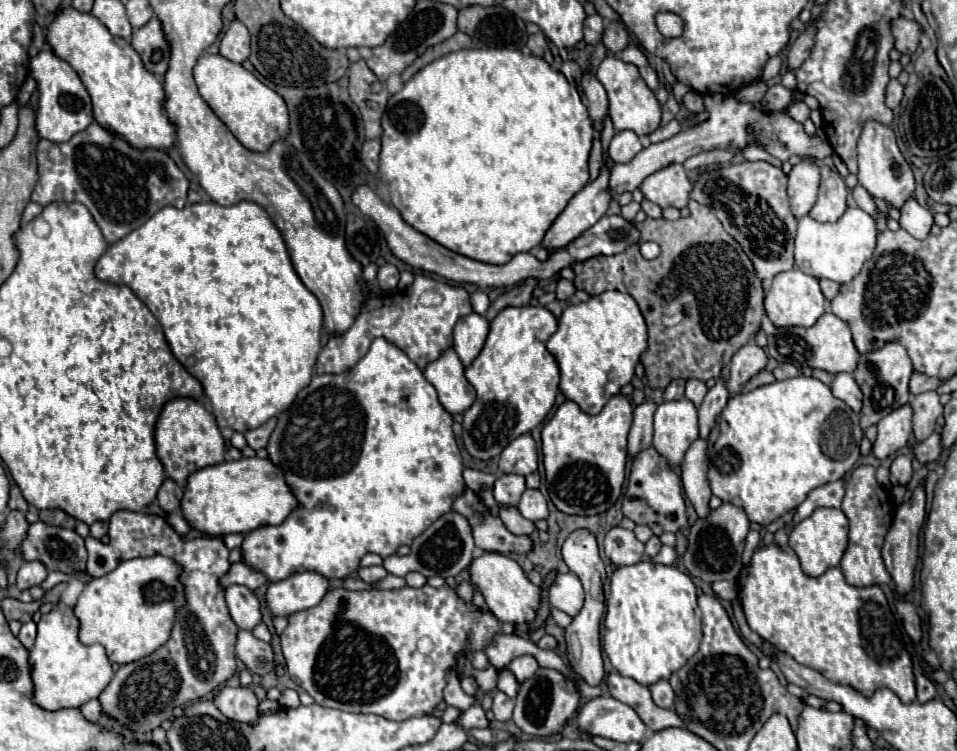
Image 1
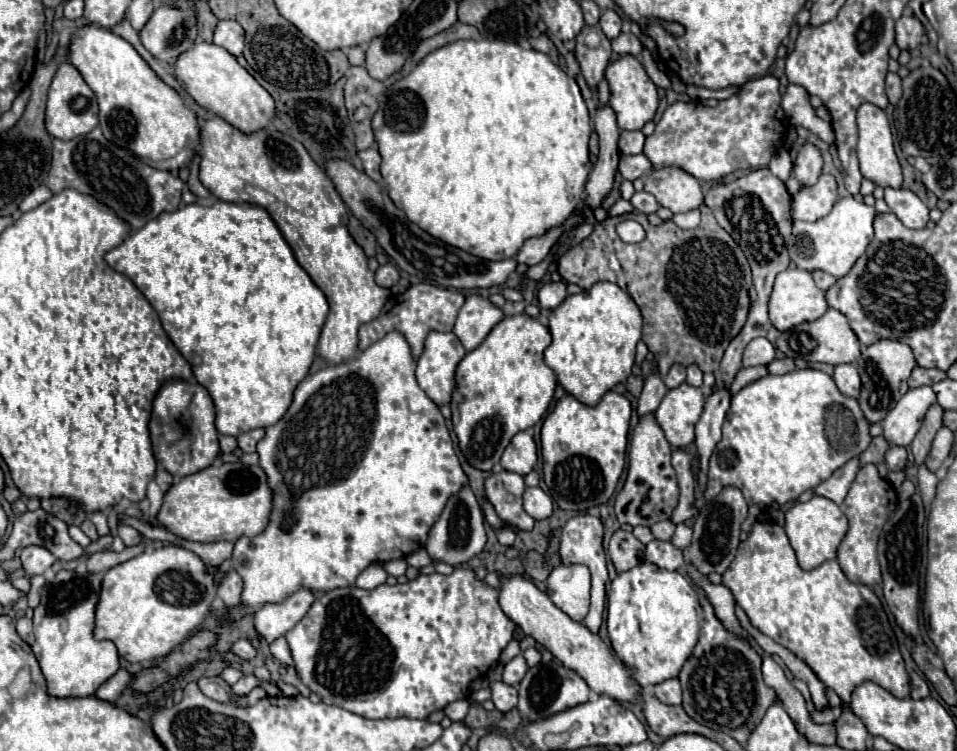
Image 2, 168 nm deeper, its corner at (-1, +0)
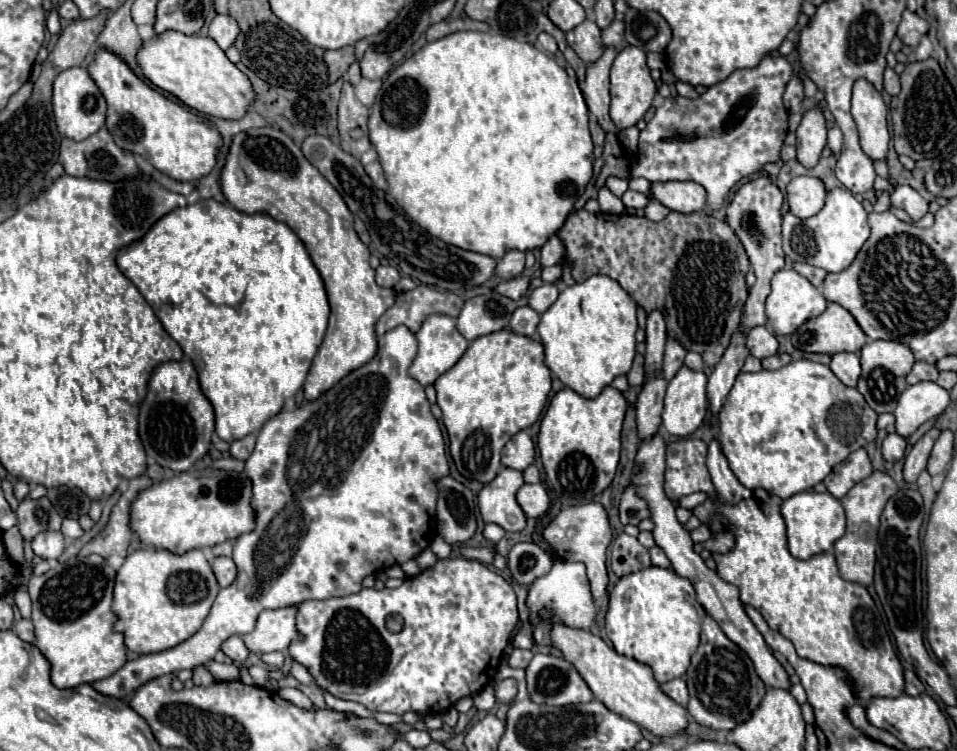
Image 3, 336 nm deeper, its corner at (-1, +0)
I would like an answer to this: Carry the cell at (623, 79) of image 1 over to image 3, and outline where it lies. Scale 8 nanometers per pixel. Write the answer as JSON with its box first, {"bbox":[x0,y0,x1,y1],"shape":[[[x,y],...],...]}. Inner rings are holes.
{"bbox":[610,46,656,130],"shape":[[[624,46],[618,52],[618,56],[612,64],[612,70],[610,70],[610,98],[612,98],[610,118],[612,118],[612,122],[620,130],[634,126],[646,114],[646,110],[652,106],[654,94],[656,94],[656,84],[650,76],[650,68],[646,66],[646,52],[636,46]]]}

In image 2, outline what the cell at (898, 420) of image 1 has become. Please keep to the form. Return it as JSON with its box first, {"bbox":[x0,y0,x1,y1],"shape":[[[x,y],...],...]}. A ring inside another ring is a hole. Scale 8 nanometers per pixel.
{"bbox":[882,386,936,448],"shape":[[[930,386],[908,390],[898,400],[894,410],[890,410],[890,414],[882,420],[882,436],[888,440],[888,444],[906,448],[914,440],[928,406],[934,402],[936,394]]]}

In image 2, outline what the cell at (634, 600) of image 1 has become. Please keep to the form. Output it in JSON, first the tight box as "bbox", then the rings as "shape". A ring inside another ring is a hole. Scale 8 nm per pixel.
{"bbox":[608,562,702,688],"shape":[[[642,562],[612,580],[608,594],[608,638],[616,658],[634,670],[634,680],[642,688],[678,676],[702,630],[702,614],[697,614],[699,601],[699,594],[684,574],[662,570],[650,562]]]}

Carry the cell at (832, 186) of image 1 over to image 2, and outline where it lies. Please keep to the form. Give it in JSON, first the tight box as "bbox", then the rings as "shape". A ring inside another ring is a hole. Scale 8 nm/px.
{"bbox":[792,174,838,222],"shape":[[[822,174],[814,186],[802,188],[792,198],[792,216],[794,220],[816,222],[830,214],[834,202],[838,200],[838,184],[832,174]]]}

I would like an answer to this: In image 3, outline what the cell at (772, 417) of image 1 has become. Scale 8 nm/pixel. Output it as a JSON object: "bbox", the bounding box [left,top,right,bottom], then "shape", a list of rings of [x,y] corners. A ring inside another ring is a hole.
{"bbox":[718,360,878,500],"shape":[[[792,360],[778,370],[740,372],[736,376],[720,410],[718,440],[742,486],[750,490],[764,488],[786,500],[798,492],[814,488],[836,464],[846,460],[850,452],[872,442],[876,438],[876,420],[878,414],[868,406],[862,394],[856,388],[844,386],[828,366],[810,360]]]}

